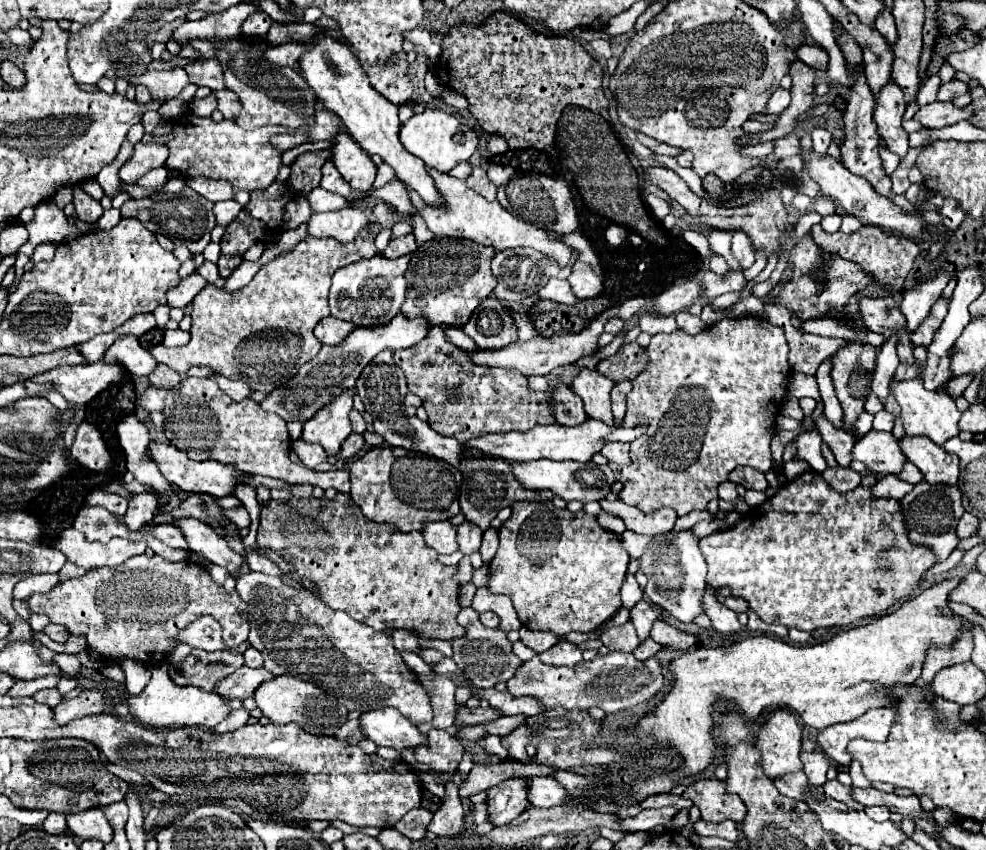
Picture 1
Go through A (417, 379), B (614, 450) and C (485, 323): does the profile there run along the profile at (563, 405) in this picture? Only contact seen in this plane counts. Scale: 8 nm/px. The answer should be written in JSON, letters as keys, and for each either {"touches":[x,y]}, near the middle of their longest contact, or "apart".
{"A":{"touches":[552,407]},"B":"apart","C":"apart"}

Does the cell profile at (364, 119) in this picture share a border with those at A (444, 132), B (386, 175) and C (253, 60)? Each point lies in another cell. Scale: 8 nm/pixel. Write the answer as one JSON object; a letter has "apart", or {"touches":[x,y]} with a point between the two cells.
{"A":{"touches":[408,150]},"B":{"touches":[390,167]},"C":{"touches":[308,84]}}

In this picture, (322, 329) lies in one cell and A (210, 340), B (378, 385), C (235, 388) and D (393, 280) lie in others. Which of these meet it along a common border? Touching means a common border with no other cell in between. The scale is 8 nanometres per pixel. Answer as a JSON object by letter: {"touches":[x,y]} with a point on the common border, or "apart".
{"A":{"touches":[314,328]},"B":"apart","C":"apart","D":{"touches":[343,319]}}

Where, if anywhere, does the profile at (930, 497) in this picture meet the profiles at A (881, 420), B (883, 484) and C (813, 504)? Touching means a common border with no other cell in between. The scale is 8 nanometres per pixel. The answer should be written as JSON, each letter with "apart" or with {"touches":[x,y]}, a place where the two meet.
{"A":"apart","B":{"touches":[906,493]},"C":{"touches":[909,539]}}

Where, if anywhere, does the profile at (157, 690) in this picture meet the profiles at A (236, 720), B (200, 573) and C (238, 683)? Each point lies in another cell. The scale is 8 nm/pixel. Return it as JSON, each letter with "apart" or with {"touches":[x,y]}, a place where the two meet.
{"A":{"touches":[222,720]},"B":{"touches":[160,662]},"C":{"touches":[220,695]}}

